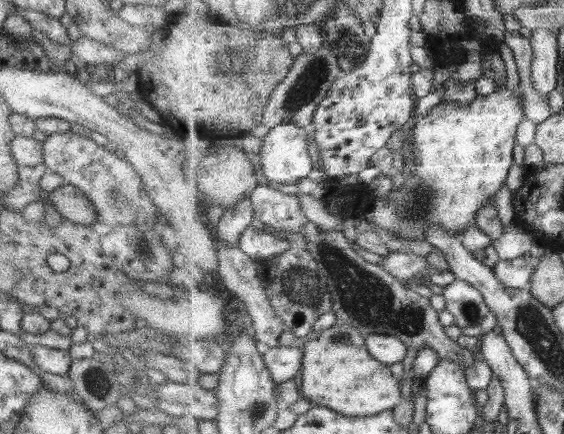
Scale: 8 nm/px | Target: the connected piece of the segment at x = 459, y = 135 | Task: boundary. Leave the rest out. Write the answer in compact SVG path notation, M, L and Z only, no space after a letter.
M506 86L497 87L492 94L477 96L468 104L441 102L413 127L416 169L405 175L405 183L397 192L392 189L386 197L373 200L366 219L404 240L422 242L426 240L426 227L439 223L447 231L462 235L465 227L475 221L481 207L501 189L503 183L505 185L509 169L515 162L518 127L525 118L524 102Z

